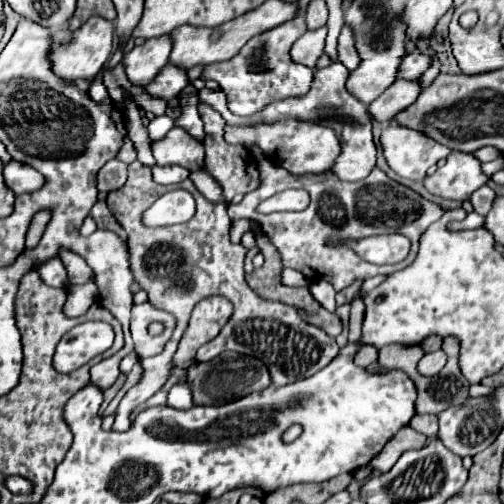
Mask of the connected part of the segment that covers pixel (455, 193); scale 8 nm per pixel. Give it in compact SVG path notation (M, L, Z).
M451 152L445 166L425 178L425 188L445 200L469 200L471 192L487 184L487 176L481 170L481 162L473 154Z

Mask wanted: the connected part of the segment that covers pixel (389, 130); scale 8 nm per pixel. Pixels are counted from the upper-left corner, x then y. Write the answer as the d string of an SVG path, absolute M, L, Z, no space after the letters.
M387 120L387 124L383 124L381 146L387 164L399 176L409 180L423 180L427 170L451 152L427 134L395 124L395 120Z

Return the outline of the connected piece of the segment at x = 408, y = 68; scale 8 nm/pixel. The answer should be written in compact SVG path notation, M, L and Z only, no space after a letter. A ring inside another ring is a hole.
M411 52L403 58L403 64L401 64L401 70L399 70L399 78L405 78L405 80L417 80L433 62L433 56L429 52Z

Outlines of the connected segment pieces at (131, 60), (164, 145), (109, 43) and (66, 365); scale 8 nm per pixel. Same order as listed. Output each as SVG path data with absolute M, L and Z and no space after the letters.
M157 36L145 40L143 46L135 46L129 54L125 54L123 64L129 80L133 84L149 84L165 64L169 64L169 54L173 50L171 36Z
M173 128L163 140L153 142L153 156L159 166L179 164L193 172L203 168L205 149L203 142L195 140L183 128Z
M93 16L89 18L79 30L61 30L53 34L53 70L63 80L79 80L79 78L93 78L101 72L103 64L115 52L113 46L113 22Z
M85 322L69 330L59 342L54 356L53 366L57 372L67 374L83 364L87 364L97 354L103 354L113 344L113 328L105 322Z

